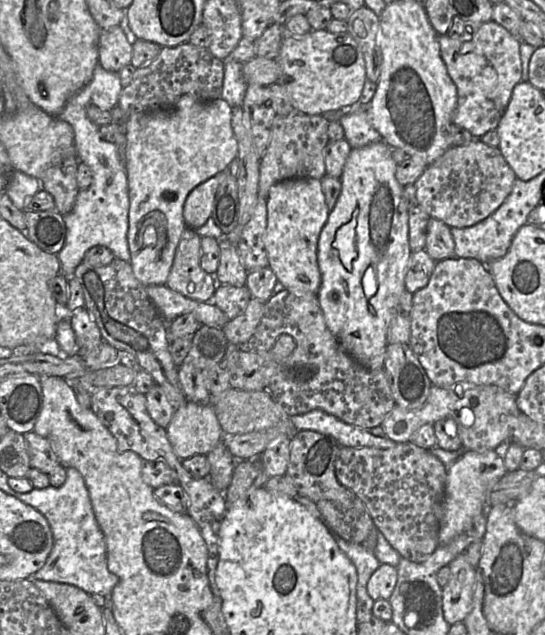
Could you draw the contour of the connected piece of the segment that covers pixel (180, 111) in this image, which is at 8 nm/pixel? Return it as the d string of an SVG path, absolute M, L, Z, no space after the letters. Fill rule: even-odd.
M183 95L171 107L136 112L125 120L130 265L167 323L183 314L192 314L201 325L209 327L223 328L228 322L226 315L211 302L189 299L171 290L166 281L181 235L187 227L183 206L188 194L225 170L238 155L231 118L232 107L221 97L200 101Z

